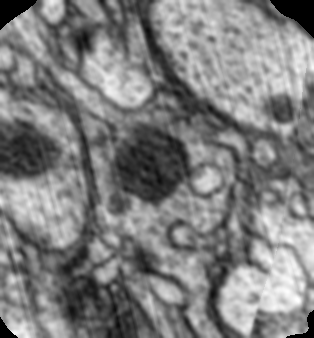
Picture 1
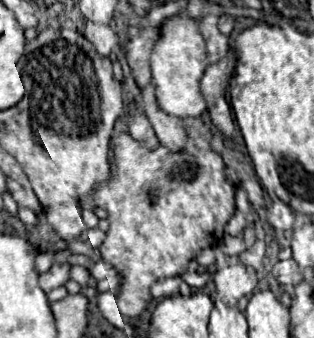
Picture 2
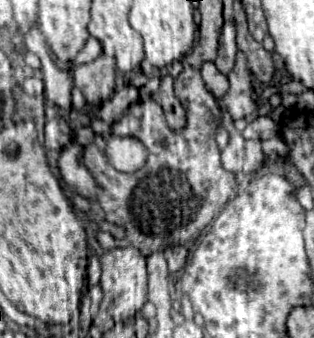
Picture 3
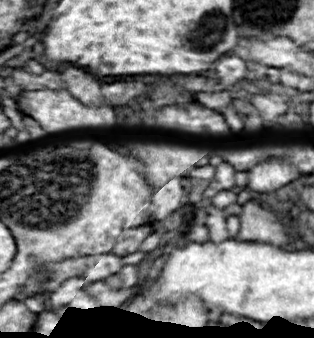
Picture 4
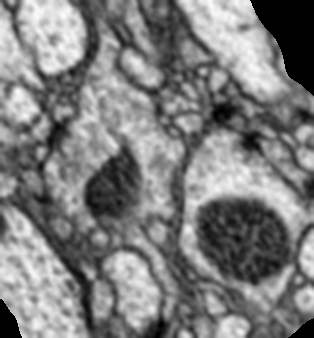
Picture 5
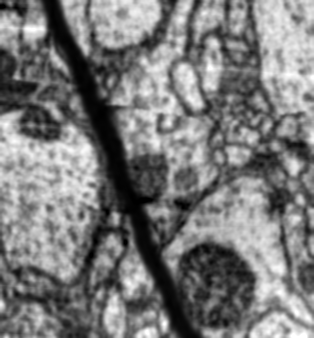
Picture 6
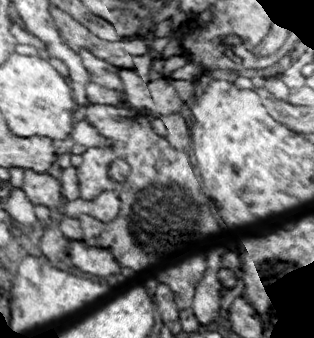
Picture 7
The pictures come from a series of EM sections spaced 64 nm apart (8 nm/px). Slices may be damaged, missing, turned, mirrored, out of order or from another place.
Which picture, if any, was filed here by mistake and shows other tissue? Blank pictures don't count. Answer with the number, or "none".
none

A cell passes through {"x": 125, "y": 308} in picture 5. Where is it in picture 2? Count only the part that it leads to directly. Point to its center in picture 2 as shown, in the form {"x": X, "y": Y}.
{"x": 178, "y": 62}

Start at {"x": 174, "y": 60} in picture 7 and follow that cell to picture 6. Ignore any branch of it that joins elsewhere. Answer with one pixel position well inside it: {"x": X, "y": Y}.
{"x": 245, "y": 135}

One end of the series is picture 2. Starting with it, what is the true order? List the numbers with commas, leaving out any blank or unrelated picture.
2, 4, 5, 6, 1, 3, 7

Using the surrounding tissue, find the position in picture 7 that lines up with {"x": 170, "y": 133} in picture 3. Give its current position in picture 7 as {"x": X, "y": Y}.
{"x": 119, "y": 158}

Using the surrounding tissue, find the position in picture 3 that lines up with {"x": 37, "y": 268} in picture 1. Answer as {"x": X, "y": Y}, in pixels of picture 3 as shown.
{"x": 310, "y": 182}

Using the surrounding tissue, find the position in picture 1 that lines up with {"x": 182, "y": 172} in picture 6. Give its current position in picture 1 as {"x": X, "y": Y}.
{"x": 127, "y": 208}

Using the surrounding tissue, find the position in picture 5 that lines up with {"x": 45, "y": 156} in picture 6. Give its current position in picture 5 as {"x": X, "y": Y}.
{"x": 2, "y": 249}

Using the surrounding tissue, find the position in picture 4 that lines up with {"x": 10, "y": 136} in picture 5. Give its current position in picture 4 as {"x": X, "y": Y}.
{"x": 265, "y": 109}

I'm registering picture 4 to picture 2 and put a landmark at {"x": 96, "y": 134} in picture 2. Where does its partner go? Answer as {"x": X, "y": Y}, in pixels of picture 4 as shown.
{"x": 99, "y": 158}

